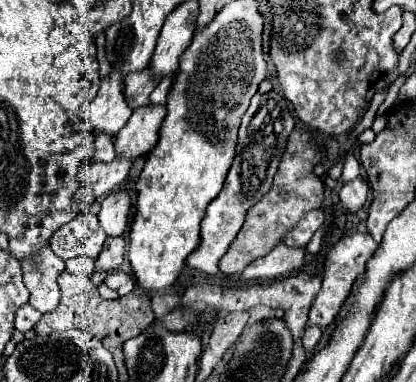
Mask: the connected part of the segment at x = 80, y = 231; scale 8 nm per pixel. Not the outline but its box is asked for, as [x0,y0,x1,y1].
[49,213,107,261]

